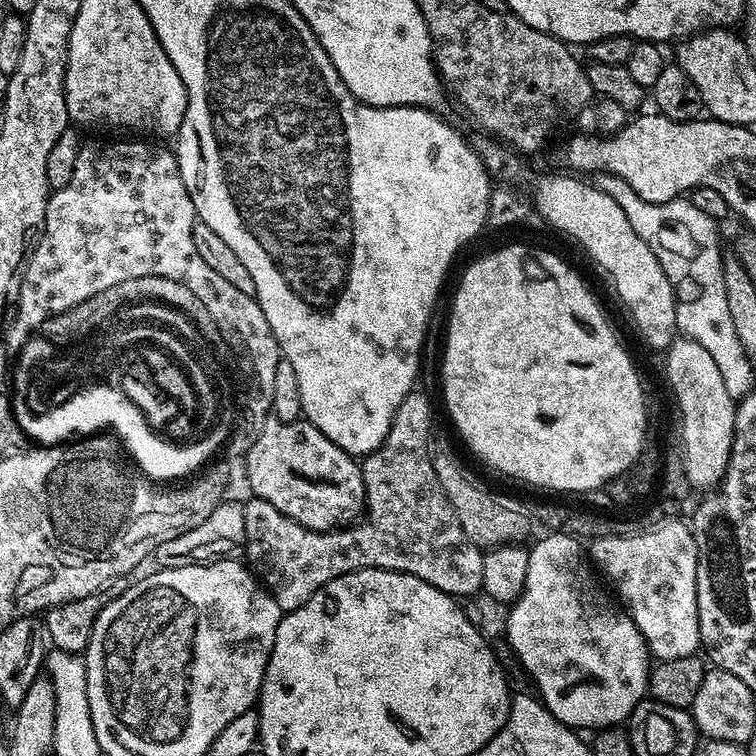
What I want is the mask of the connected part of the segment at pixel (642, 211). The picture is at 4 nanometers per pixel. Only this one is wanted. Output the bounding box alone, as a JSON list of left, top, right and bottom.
[598,175,753,398]

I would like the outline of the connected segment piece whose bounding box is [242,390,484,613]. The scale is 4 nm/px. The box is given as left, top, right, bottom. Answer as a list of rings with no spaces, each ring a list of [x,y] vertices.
[[[413,390],[408,393],[406,398],[402,398],[402,406],[398,406],[398,410],[394,414],[392,425],[384,441],[382,441],[374,451],[369,452],[367,456],[363,457],[362,463],[360,464],[360,473],[362,474],[362,482],[364,483],[364,511],[362,518],[331,532],[315,532],[314,530],[310,530],[306,526],[294,522],[294,518],[286,518],[286,514],[274,510],[274,506],[270,506],[270,502],[266,502],[265,500],[248,498],[248,500],[245,499],[243,501],[244,517],[246,518],[246,538],[244,539],[244,547],[242,549],[243,555],[248,555],[248,557],[246,557],[248,567],[252,569],[256,579],[267,588],[269,594],[274,598],[274,602],[278,602],[281,613],[298,610],[298,606],[302,606],[307,602],[319,588],[326,586],[326,582],[330,582],[342,574],[350,574],[363,568],[381,568],[382,570],[390,570],[391,572],[414,574],[418,578],[422,578],[422,582],[430,582],[430,586],[442,590],[446,595],[453,598],[472,596],[475,592],[479,593],[481,591],[484,552],[477,548],[474,542],[470,542],[470,538],[466,538],[466,534],[462,530],[462,526],[458,522],[458,518],[454,514],[450,502],[445,498],[443,490],[440,489],[439,484],[436,482],[434,466],[432,465],[433,449],[431,447],[428,448],[428,443],[430,443],[431,440],[432,404],[420,393],[420,390]]]

